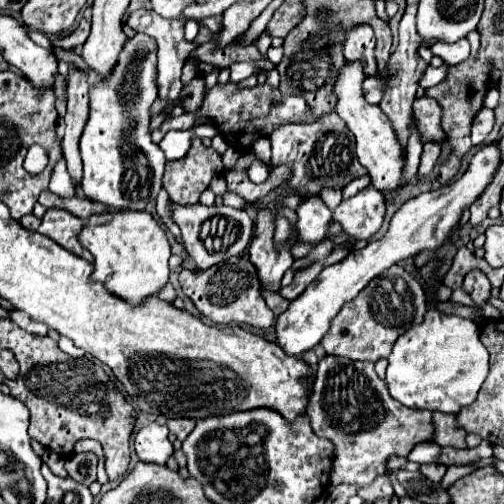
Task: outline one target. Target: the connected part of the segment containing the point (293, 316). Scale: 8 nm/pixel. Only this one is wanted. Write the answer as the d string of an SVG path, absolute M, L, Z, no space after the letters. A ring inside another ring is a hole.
M498 141L482 147L480 151L474 153L474 157L472 157L468 169L462 173L462 177L454 179L452 183L448 183L436 191L420 193L418 197L406 201L394 213L394 217L390 221L390 229L382 239L370 241L364 249L352 251L342 261L338 261L330 267L324 267L324 271L316 277L316 281L312 281L308 285L308 289L298 299L294 299L282 315L276 317L276 343L286 351L286 355L300 357L302 353L314 349L328 333L332 319L336 317L340 307L346 301L352 301L374 277L388 271L388 267L404 261L404 259L416 257L420 251L440 249L444 245L446 237L454 231L454 227L462 219L464 209L472 207L472 203L476 203L476 199L492 183L494 175L500 169L500 159L502 159L502 153L498 147Z

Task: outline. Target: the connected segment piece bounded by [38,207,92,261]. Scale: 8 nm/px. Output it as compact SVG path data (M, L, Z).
M50 207L42 217L38 233L50 237L58 245L62 245L66 251L70 251L70 253L74 253L74 255L78 255L78 257L82 257L86 261L92 261L92 255L76 239L82 223L84 221L80 217L64 211L64 209Z

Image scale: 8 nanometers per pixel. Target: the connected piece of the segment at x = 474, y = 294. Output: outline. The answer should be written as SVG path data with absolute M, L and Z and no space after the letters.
M470 271L466 277L464 277L464 285L462 289L472 297L472 301L476 305L482 305L490 299L490 281L488 277L482 273L482 271Z

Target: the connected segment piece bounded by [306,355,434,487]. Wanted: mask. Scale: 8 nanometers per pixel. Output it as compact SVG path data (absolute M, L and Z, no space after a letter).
M326 355L318 363L318 371L316 371L316 379L314 379L314 387L312 387L312 395L310 395L306 413L310 417L310 423L312 423L312 429L316 431L316 435L330 439L336 447L332 475L330 475L330 487L336 487L342 483L362 487L362 485L372 483L376 477L386 475L388 457L408 455L416 443L432 441L432 431L434 431L432 417L430 417L432 413L424 411L424 409L410 409L410 407L404 407L402 403L398 403L390 395L386 383L376 375L372 361L352 361L352 359L334 357L334 355Z

